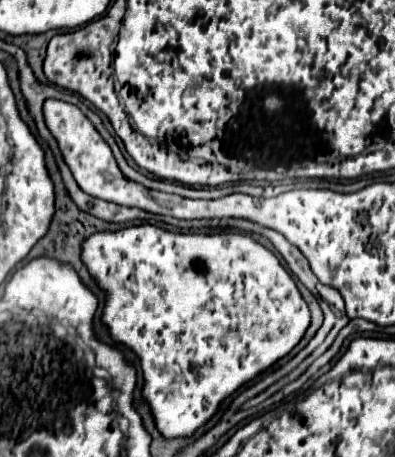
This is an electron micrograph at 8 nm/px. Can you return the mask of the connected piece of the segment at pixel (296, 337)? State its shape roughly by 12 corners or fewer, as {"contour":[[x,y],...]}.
{"contour":[[235,230],[94,232],[102,322],[192,438],[310,310]]}

